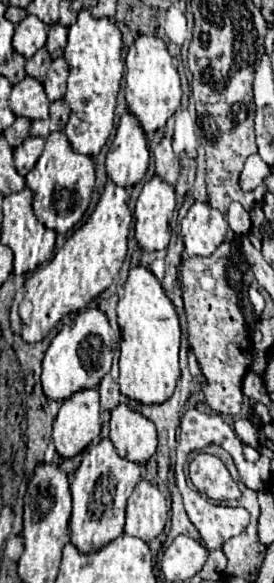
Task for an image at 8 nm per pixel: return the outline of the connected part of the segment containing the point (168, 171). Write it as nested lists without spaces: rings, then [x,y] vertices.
[[[163,138],[163,140],[157,144],[153,156],[155,156],[155,174],[161,176],[161,178],[163,178],[165,182],[169,182],[171,186],[175,186],[181,166],[179,166],[179,156],[173,154],[171,140],[169,140],[169,138]]]

